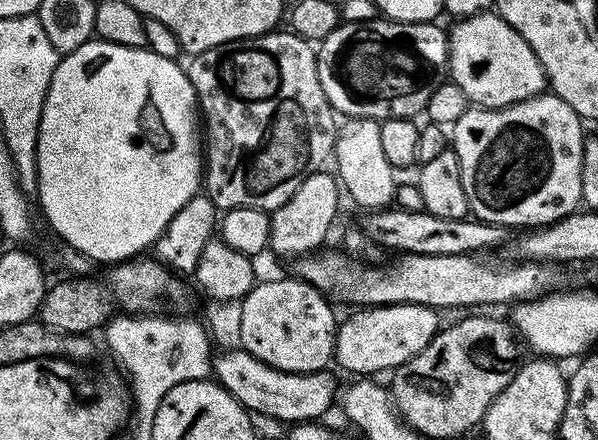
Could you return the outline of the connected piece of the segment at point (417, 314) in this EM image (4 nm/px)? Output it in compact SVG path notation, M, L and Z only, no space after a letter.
M421 304L364 306L353 312L349 320L339 321L334 360L356 378L372 378L375 372L400 369L410 358L422 354L442 327L441 313Z

